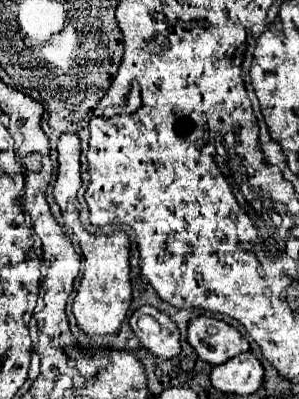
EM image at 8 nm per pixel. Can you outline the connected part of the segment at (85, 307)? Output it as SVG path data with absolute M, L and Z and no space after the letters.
M76 227L76 237L84 253L84 277L72 305L72 313L80 329L88 335L118 333L128 307L132 303L130 283L130 239L124 231L114 235L92 235L84 227Z

